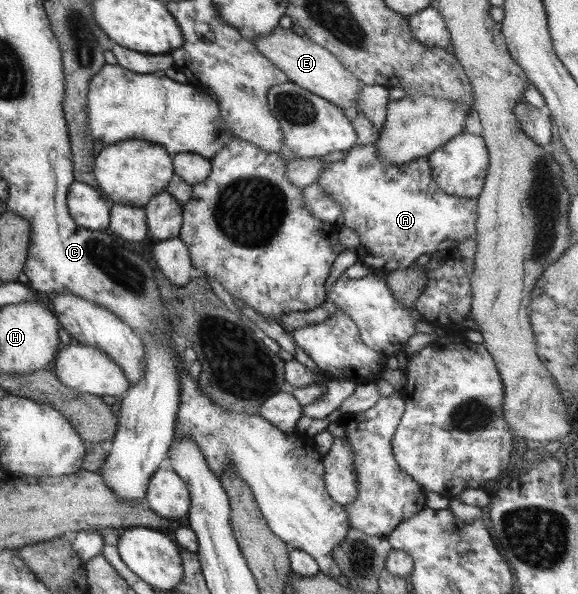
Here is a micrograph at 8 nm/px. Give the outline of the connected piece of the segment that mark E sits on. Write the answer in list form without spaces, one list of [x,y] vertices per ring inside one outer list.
[[[279,26],[273,32],[267,32],[265,36],[251,35],[251,41],[255,43],[259,53],[271,60],[271,63],[287,75],[289,81],[332,102],[348,113],[354,110],[353,106],[357,104],[362,82],[351,71],[343,67],[334,54],[309,39],[307,35],[300,36],[291,29]]]

